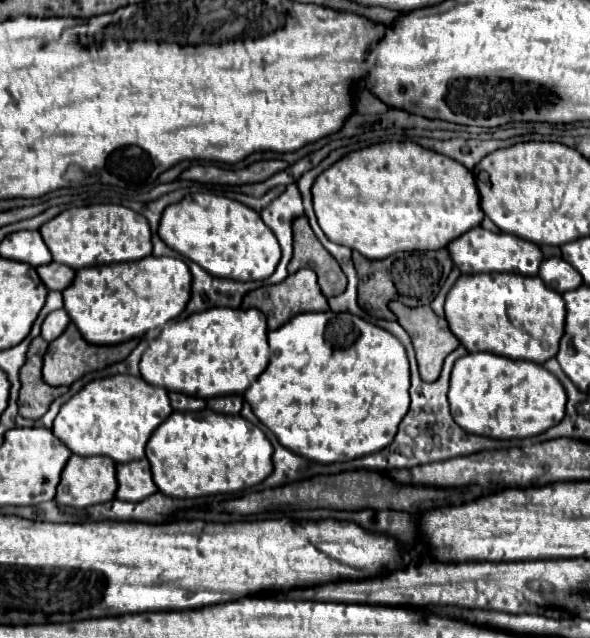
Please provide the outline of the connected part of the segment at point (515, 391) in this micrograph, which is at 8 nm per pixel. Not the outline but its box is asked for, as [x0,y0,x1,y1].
[448,352,567,438]

